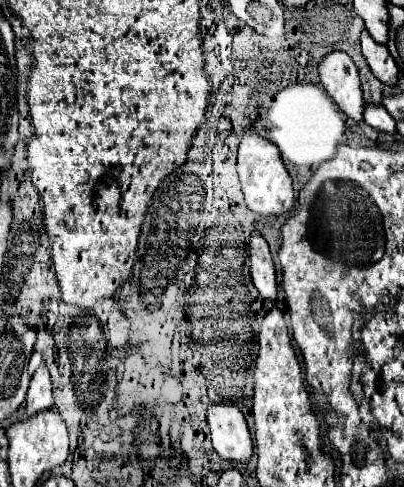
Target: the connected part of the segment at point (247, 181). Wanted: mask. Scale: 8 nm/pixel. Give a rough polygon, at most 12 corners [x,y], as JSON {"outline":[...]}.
{"outline":[[243,136],[237,170],[245,204],[259,216],[293,208],[279,148]]}

